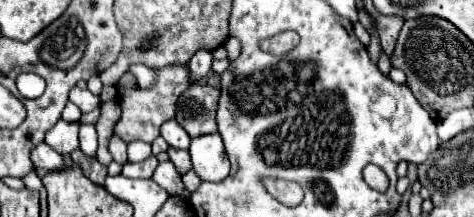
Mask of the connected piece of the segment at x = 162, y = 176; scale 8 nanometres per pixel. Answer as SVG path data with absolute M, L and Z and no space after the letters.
M169 160L157 166L153 180L155 180L161 188L165 188L171 196L179 196L179 194L183 192L183 188L185 188L183 182L181 182L179 172L175 170L175 166L173 166Z

